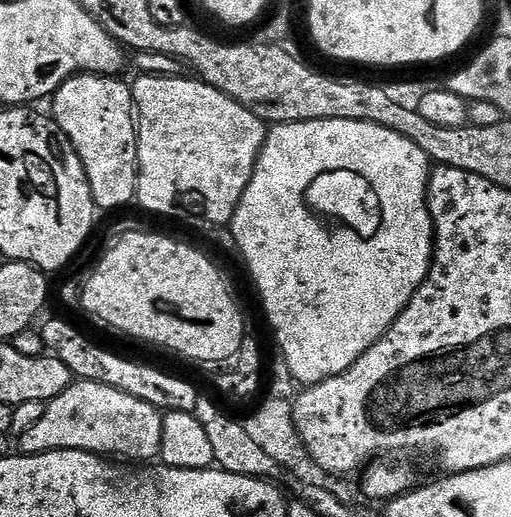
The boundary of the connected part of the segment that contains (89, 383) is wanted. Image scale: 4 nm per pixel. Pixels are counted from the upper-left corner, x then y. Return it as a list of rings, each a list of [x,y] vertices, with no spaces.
[[[76,379],[65,391],[57,394],[57,398],[46,401],[43,409],[44,412],[24,430],[23,437],[19,440],[18,451],[24,455],[32,456],[68,448],[117,456],[120,450],[131,448],[129,444],[125,444],[127,434],[121,428],[125,412],[143,413],[145,426],[161,428],[153,414],[156,408],[149,406],[141,398],[133,398],[133,394],[125,394],[113,386],[105,386],[92,380]]]

